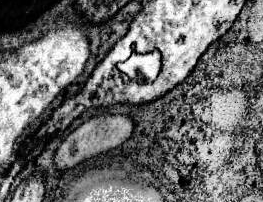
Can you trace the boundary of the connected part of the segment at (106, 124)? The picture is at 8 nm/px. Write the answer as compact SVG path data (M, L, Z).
M98 115L76 127L56 149L58 171L74 169L78 163L120 147L132 135L132 119L126 115Z

